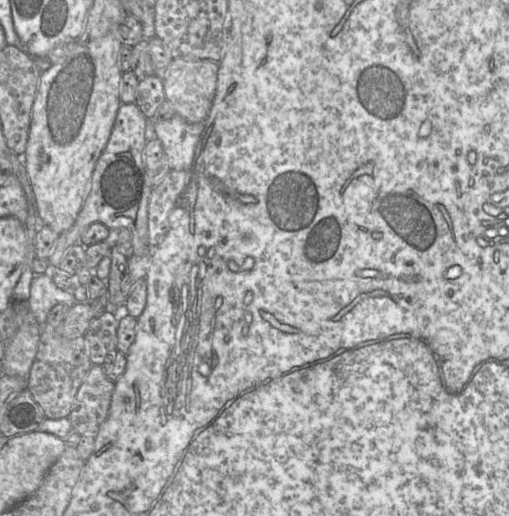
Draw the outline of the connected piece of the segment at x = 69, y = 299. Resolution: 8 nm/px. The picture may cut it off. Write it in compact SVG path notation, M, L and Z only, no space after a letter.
M44 273L34 275L27 303L37 322L43 326L49 311L55 305L63 303L72 307L78 302L71 291L56 286L50 273Z

